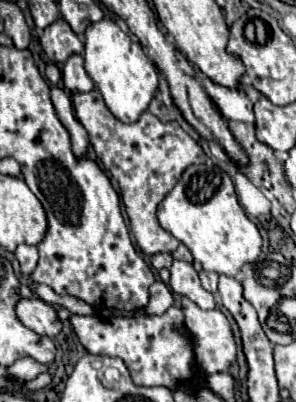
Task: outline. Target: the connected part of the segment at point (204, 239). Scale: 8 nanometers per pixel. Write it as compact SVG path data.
M190 166L158 206L158 220L164 230L188 246L194 260L208 272L236 276L244 264L252 264L262 252L262 236L256 224L244 214L230 176L218 166Z

